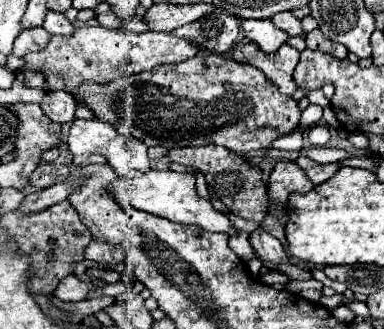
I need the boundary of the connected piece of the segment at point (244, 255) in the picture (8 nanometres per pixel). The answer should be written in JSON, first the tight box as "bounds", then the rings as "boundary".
{"bounds":[229,230,257,262],"boundary":[[[241,230],[239,236],[231,236],[231,238],[229,238],[229,248],[231,248],[241,260],[245,260],[245,262],[257,258],[257,254],[255,254],[251,242],[249,242],[249,234],[243,232],[243,230]]]}

